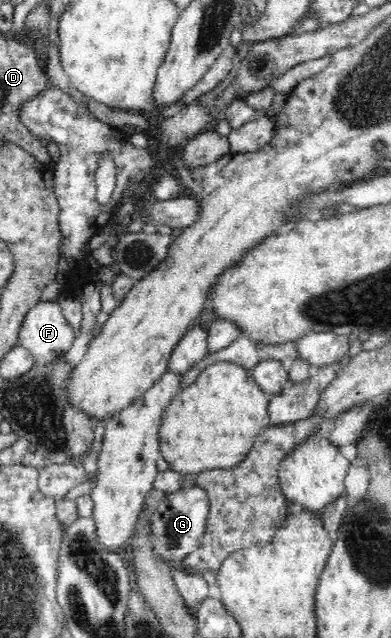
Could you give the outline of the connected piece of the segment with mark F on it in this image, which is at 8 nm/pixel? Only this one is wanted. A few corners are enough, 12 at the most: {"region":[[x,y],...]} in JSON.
{"region":[[58,300],[26,313],[18,343],[36,365],[65,359],[77,334]]}

